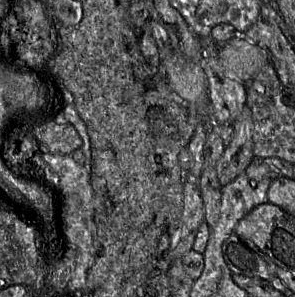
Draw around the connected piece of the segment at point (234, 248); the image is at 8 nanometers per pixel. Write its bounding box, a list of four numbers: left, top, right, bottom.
[222,232,275,280]

